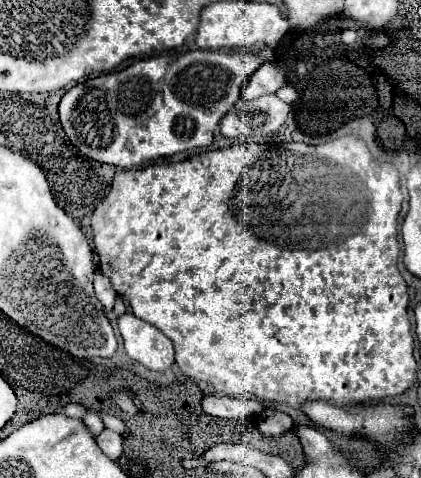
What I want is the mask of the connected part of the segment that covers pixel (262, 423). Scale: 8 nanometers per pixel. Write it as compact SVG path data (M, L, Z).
M266 410L264 416L258 418L258 430L264 436L278 436L292 428L292 418L280 410Z

